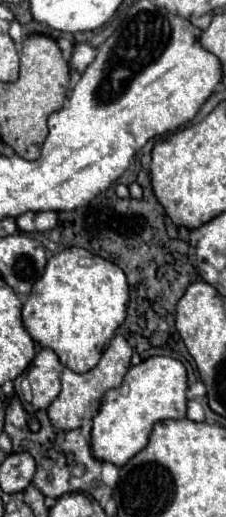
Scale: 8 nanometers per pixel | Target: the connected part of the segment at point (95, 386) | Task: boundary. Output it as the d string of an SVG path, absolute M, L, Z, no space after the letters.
M115 335L111 339L109 347L105 349L101 361L97 363L97 367L93 367L87 373L75 373L71 369L65 369L61 373L61 385L63 385L61 387L61 393L59 393L59 397L47 409L51 423L57 429L71 431L71 429L79 429L85 419L93 419L93 415L97 413L97 409L101 405L101 399L103 399L105 391L121 385L123 375L127 373L127 369L131 365L131 355L133 355L133 349L127 343L127 339L123 335Z

